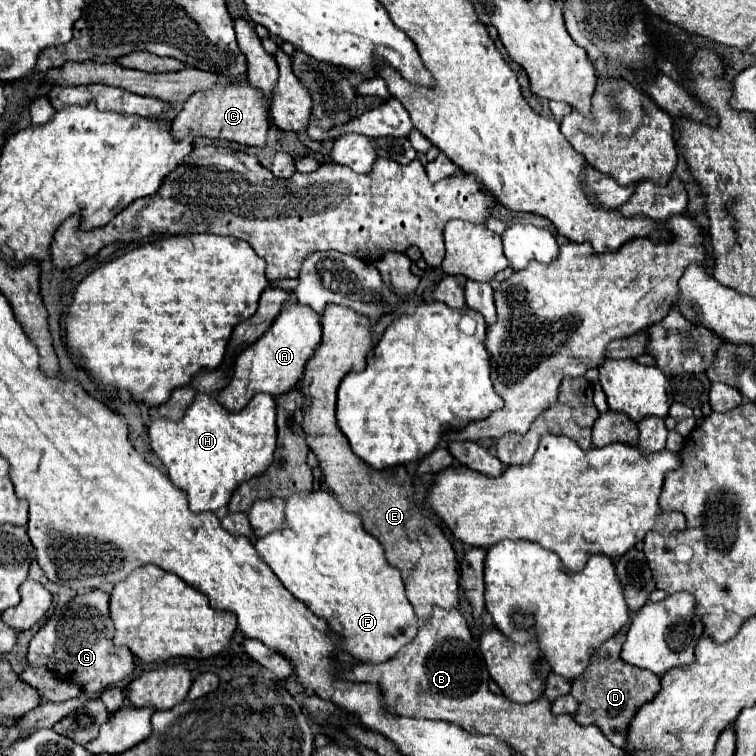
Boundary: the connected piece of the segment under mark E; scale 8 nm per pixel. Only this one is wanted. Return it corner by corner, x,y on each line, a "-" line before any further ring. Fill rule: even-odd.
327,305
321,317
321,325
321,345
307,363
303,375
303,393
307,397
303,429
307,435
307,445
317,455
325,483
335,493
341,507
361,515
365,531
377,537
383,545
387,561
401,569
407,599
413,605
419,621
425,621
431,615
433,605
451,609
459,603
459,573
455,551
449,539
443,535
441,527
415,505
413,481
405,467
383,471
371,469
351,451
347,437
337,427
335,401
339,383
351,371
363,371
367,355
375,347
369,317
343,305

